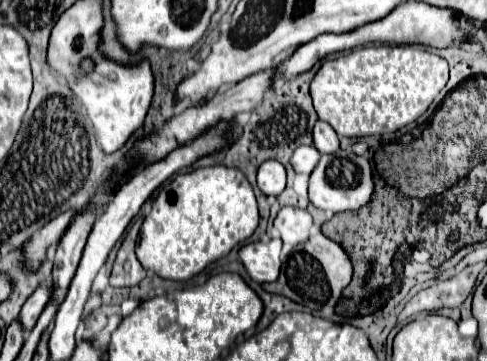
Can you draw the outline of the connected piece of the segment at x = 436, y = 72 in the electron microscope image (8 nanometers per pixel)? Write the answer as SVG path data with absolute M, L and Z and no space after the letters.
M379 45L379 47L357 47L349 53L343 53L331 61L325 61L311 81L311 97L315 111L321 121L329 123L337 135L341 137L369 137L393 133L417 117L421 117L439 91L447 85L449 67L447 61L429 53L425 49L417 49L411 45Z

